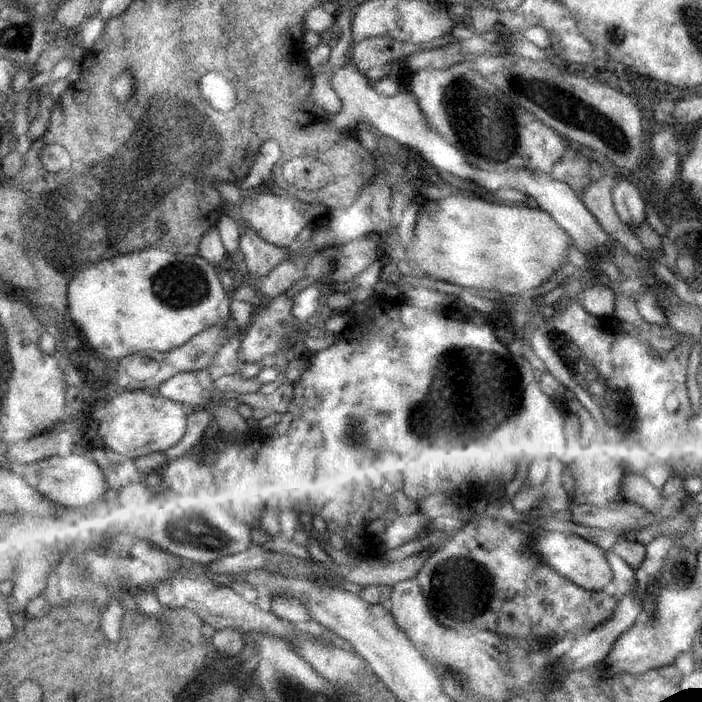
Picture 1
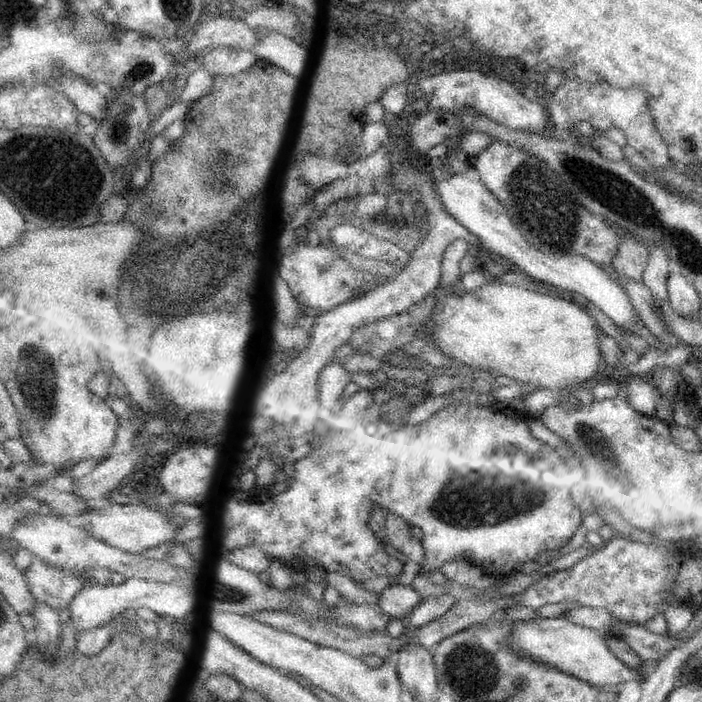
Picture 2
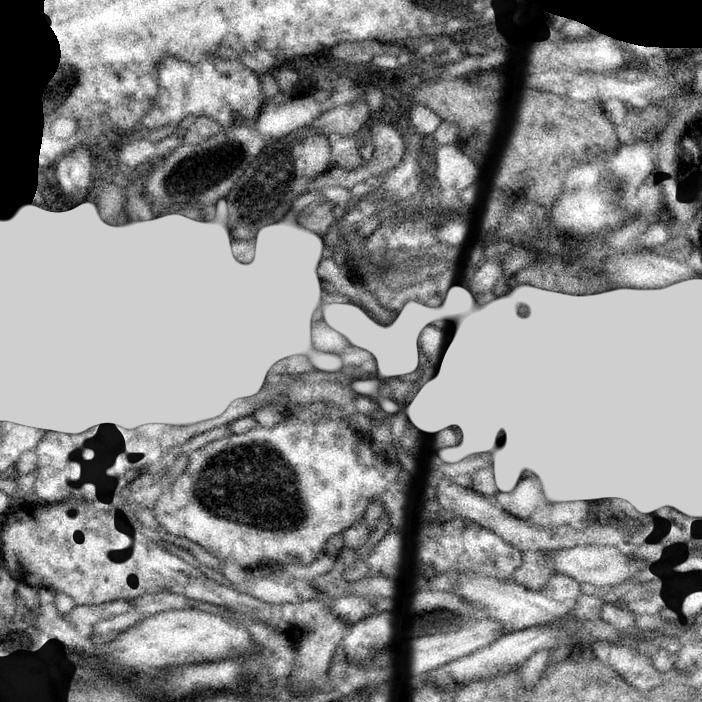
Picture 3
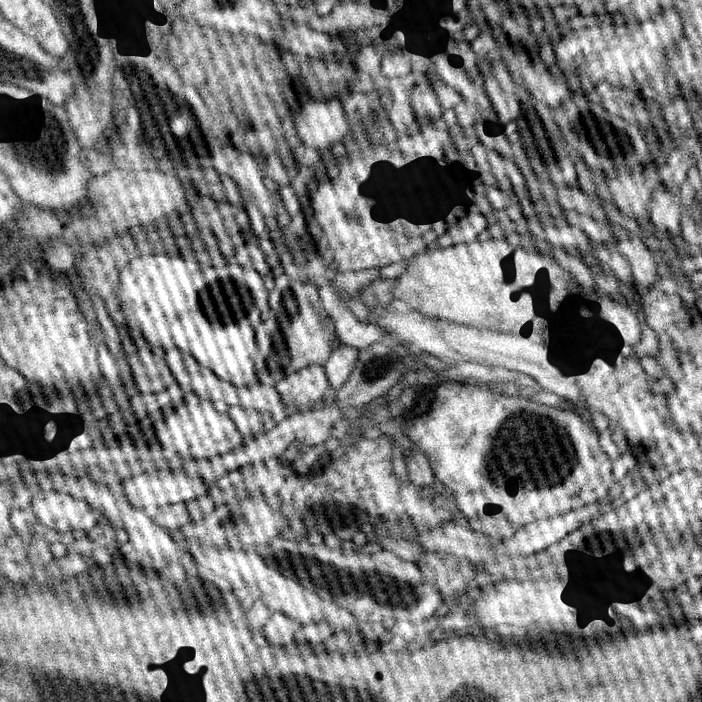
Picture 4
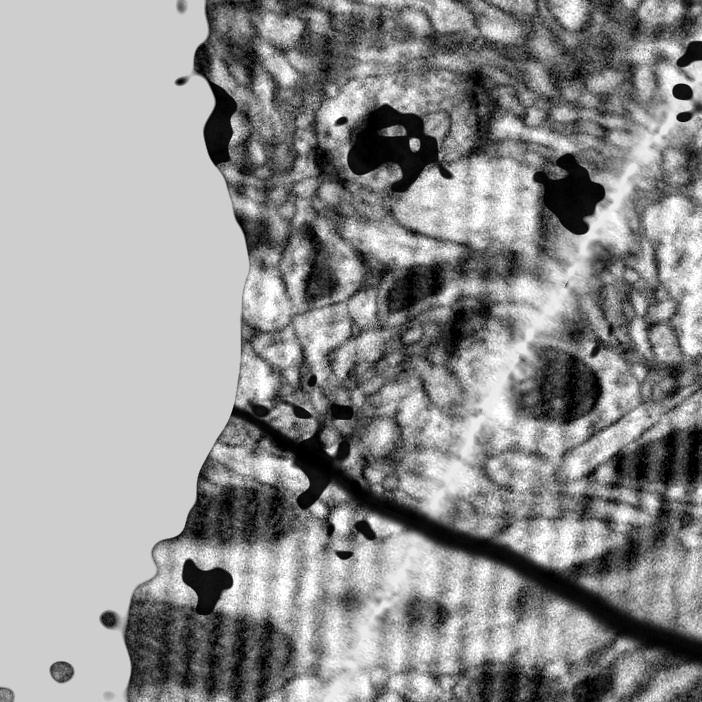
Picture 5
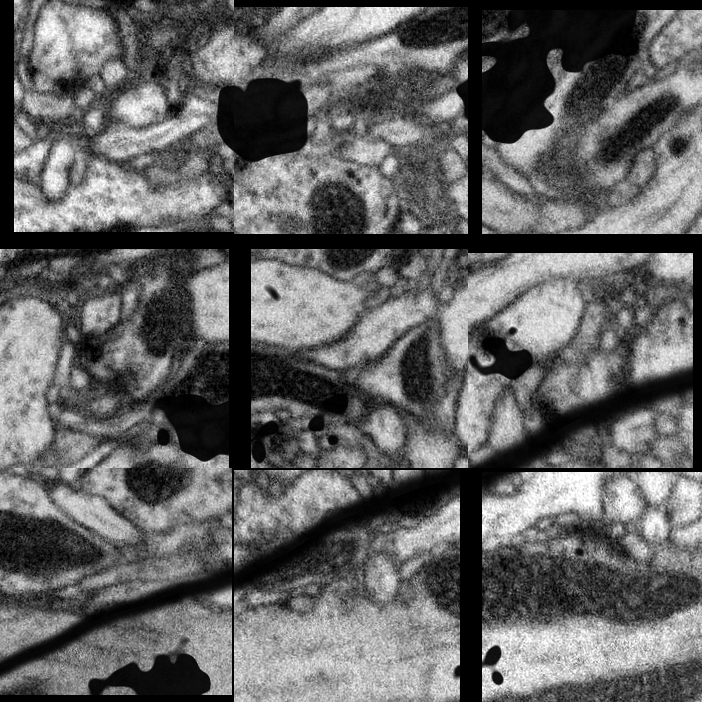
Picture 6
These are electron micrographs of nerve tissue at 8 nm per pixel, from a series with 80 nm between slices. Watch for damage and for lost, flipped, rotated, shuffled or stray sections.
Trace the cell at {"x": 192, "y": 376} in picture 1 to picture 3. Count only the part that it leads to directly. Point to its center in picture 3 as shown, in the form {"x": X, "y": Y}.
{"x": 488, "y": 482}

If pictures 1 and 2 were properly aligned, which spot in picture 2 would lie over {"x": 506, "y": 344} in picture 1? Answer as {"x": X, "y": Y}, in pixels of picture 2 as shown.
{"x": 544, "y": 439}

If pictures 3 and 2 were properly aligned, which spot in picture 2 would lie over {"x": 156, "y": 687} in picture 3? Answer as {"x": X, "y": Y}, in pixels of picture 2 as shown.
{"x": 563, "y": 699}

